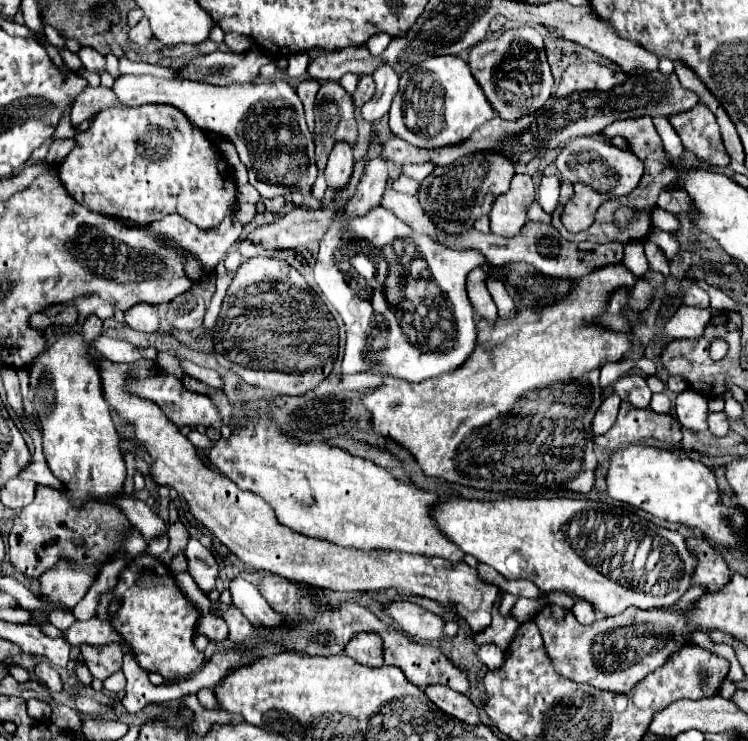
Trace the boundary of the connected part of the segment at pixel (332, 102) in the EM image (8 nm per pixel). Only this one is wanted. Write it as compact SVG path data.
M338 82L322 84L316 96L314 116L314 140L330 136L334 142L356 146L358 126L352 96Z

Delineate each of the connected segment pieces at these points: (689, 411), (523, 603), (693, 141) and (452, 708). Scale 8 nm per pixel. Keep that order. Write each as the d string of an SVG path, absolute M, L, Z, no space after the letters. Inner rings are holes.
M690 388L680 392L674 406L678 422L688 430L706 430L706 416L708 416L708 402L698 392L692 392Z
M520 598L520 600L514 604L510 616L514 616L514 618L522 624L522 622L526 622L526 620L532 618L532 614L536 612L536 608L538 608L540 604L544 604L544 598L538 598L538 600L524 600L524 598Z
M698 104L688 112L670 116L670 122L678 132L682 144L692 150L698 158L718 166L730 162L720 138L716 118L712 116L712 112L708 112L708 108L700 108Z
M430 684L424 688L426 696L446 714L466 722L466 724L480 724L480 716L472 700L444 684Z

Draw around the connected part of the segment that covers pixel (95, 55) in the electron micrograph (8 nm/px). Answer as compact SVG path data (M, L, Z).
M82 46L78 50L78 58L82 60L82 66L88 68L88 70L92 70L92 72L98 72L98 70L102 70L106 66L104 56L98 50L90 48L90 46Z

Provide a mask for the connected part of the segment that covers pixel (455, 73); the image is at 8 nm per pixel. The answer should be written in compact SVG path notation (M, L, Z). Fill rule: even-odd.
M438 56L438 58L424 60L420 66L412 66L408 72L400 76L400 88L392 100L388 116L390 116L388 124L394 136L418 148L444 148L444 146L458 144L460 140L466 140L478 126L492 120L496 112L492 112L492 106L482 96L480 86L474 82L474 76L470 74L468 64L462 58Z

